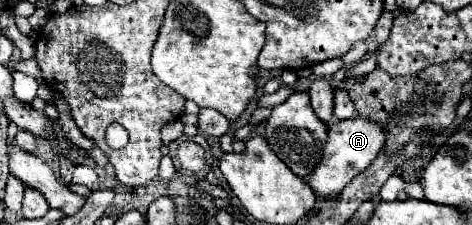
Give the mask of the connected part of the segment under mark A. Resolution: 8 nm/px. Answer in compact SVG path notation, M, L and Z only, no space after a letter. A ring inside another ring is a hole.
M361 116L349 118L349 120L339 120L333 122L329 126L329 140L323 152L323 158L319 162L319 166L313 170L311 176L307 176L307 184L319 194L319 196L337 196L343 186L347 186L347 182L357 176L359 172L363 172L365 168L369 168L369 164L377 158L377 154L381 152L383 144L385 144L385 130L381 124L373 122L373 120L365 120Z

